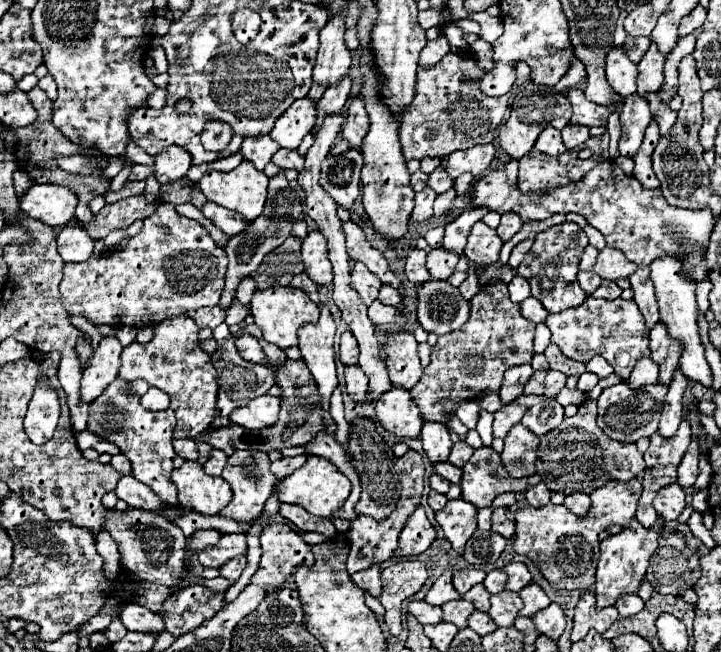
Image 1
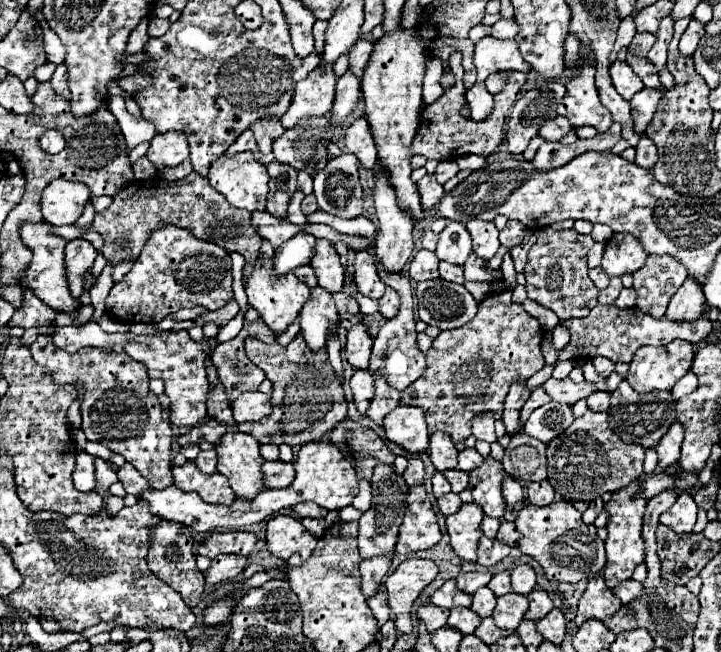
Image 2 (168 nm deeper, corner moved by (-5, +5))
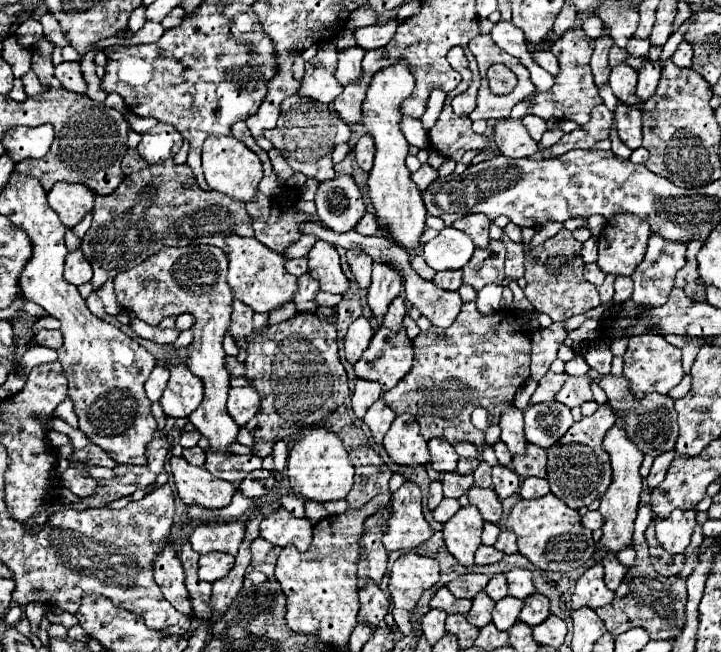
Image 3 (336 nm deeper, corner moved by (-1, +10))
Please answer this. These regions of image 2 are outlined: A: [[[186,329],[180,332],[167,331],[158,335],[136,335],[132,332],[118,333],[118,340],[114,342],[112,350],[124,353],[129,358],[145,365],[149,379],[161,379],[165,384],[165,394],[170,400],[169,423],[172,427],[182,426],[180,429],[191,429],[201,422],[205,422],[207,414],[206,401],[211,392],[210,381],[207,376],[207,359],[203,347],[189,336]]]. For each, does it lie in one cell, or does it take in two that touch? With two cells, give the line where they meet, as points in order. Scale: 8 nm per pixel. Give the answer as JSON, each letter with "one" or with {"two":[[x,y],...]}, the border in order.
{"A":"one"}

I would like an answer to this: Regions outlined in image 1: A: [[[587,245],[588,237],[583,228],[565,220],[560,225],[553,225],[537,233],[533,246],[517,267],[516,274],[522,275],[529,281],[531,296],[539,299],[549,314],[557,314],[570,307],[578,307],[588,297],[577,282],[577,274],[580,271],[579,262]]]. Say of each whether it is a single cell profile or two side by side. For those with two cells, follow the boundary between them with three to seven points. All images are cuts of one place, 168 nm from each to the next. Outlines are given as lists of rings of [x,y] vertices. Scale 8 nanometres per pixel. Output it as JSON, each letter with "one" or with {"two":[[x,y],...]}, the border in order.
{"A":"one"}

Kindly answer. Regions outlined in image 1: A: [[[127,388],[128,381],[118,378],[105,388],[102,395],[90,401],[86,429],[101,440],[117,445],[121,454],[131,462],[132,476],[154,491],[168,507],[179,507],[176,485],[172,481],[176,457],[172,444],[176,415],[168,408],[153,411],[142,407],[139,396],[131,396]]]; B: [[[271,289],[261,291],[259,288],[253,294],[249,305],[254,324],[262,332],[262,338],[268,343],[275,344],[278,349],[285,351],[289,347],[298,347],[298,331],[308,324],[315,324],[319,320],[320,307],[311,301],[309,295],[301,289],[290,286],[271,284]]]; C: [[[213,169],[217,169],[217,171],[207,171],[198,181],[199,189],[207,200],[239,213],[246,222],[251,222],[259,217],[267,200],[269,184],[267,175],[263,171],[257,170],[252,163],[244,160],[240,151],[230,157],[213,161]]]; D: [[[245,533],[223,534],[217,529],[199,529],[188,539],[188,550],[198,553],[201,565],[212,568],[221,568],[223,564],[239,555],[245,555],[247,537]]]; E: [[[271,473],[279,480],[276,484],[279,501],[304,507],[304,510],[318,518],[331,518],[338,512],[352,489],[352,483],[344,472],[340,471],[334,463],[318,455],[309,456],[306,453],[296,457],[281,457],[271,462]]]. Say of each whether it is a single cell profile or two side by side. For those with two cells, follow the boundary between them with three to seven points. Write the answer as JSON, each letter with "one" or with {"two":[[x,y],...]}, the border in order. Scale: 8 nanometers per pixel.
{"A":"one","B":"one","C":{"two":[[244,160],[231,170],[217,171]]},"D":{"two":[[224,534],[217,542],[197,552]]},"E":{"two":[[310,457],[300,467],[279,481]]}}

